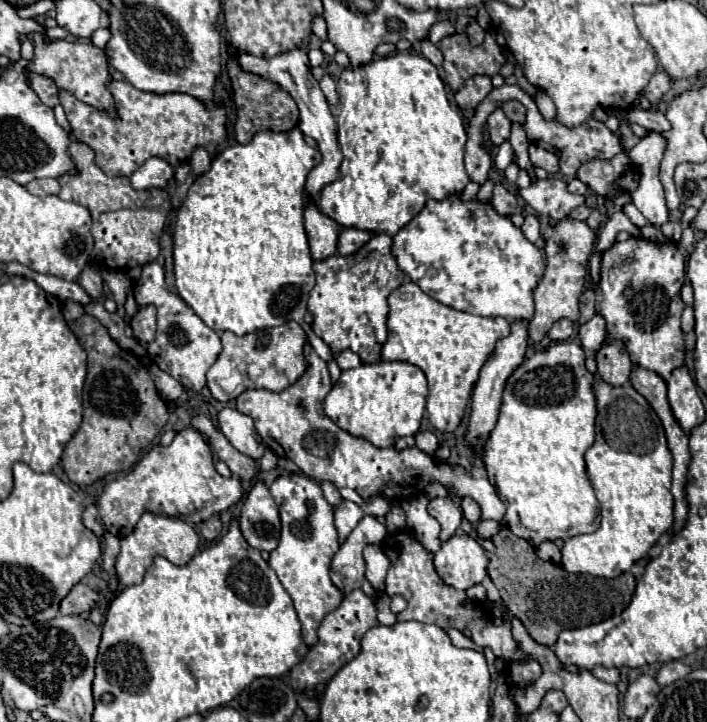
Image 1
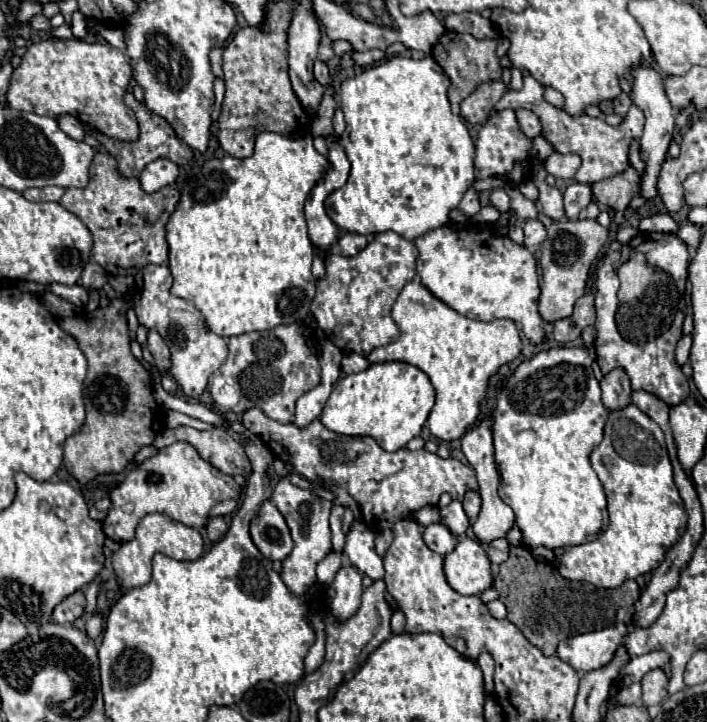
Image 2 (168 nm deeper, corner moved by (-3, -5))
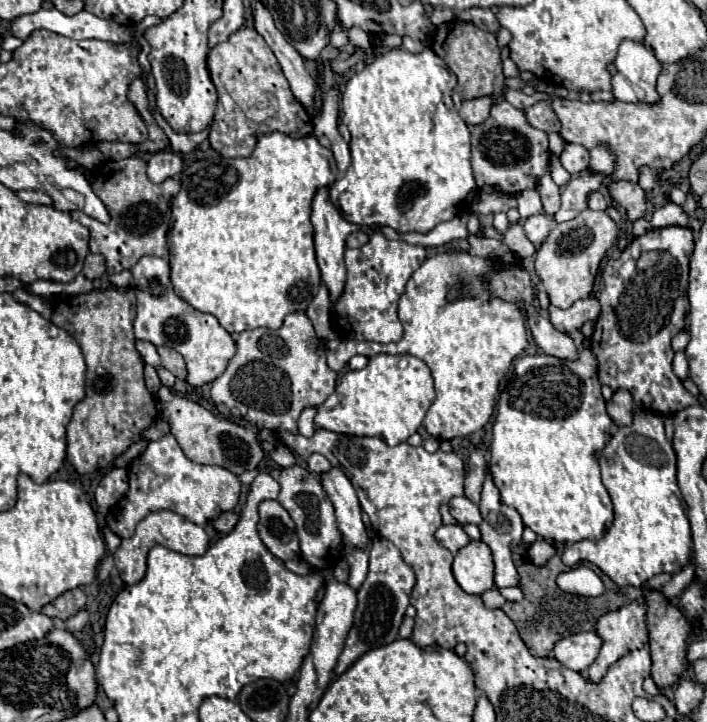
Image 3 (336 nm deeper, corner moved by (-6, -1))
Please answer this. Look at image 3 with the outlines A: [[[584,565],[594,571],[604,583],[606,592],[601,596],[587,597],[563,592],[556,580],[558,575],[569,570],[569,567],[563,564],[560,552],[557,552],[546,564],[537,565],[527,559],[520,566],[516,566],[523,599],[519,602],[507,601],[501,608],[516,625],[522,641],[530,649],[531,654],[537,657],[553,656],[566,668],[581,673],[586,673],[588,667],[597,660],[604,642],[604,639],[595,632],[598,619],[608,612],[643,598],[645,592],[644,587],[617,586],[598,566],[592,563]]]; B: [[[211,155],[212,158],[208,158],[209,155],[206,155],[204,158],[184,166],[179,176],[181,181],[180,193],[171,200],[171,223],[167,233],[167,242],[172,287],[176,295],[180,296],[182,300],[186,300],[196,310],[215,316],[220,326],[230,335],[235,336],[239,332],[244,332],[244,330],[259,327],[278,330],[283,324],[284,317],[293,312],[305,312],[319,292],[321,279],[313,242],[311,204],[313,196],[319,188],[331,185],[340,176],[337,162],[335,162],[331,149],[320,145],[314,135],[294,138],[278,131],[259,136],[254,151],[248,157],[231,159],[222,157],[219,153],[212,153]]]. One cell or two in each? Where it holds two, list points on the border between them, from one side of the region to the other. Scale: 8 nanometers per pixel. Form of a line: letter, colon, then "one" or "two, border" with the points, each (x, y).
A: two, border (594, 631), (579, 631), (562, 637), (553, 646), (550, 653), (552, 655)
B: one

